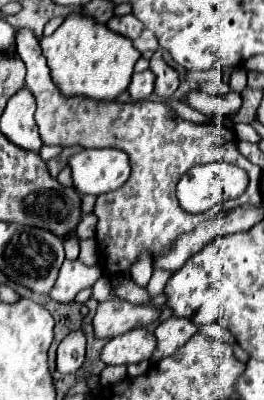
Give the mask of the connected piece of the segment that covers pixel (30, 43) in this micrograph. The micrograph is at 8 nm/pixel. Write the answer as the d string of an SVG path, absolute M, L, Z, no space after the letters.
M30 29L16 31L16 49L26 65L26 87L36 97L36 123L46 145L114 147L130 157L130 179L118 191L100 195L92 211L98 217L96 241L108 277L128 273L142 253L158 259L180 235L206 219L204 215L190 215L178 205L176 183L194 165L212 161L232 163L232 153L238 153L232 129L184 121L158 101L94 103L90 99L62 99L54 83L50 83L50 69Z

